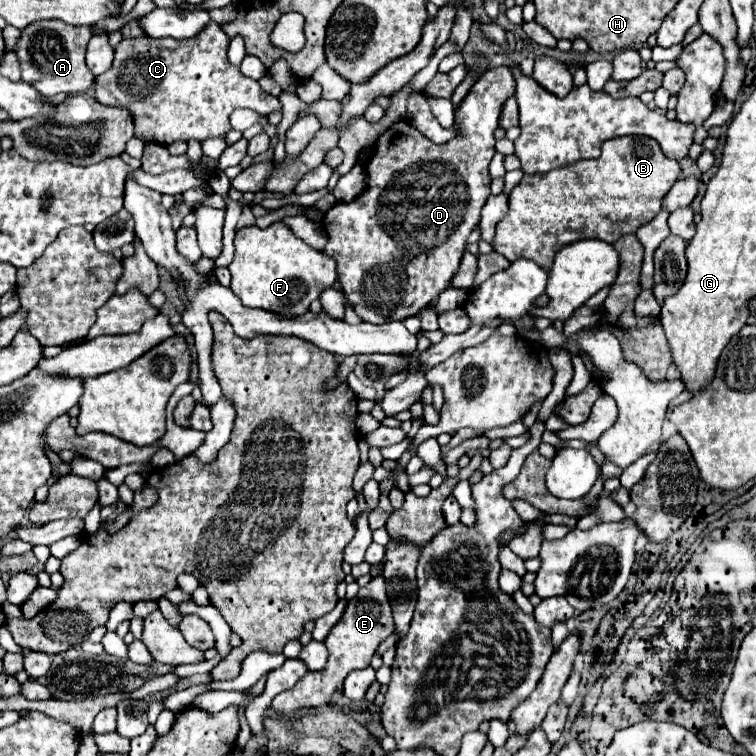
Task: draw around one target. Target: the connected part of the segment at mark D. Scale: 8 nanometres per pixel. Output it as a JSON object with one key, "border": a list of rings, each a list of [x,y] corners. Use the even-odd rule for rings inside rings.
{"border":[[[500,66],[500,68],[492,68],[492,70],[486,70],[484,76],[480,76],[476,80],[476,84],[470,88],[468,96],[464,98],[464,102],[456,108],[456,122],[460,124],[458,128],[458,136],[454,140],[450,140],[448,144],[434,144],[430,142],[426,136],[422,136],[418,130],[410,130],[408,134],[402,134],[402,136],[394,136],[390,140],[390,132],[382,134],[376,142],[376,150],[374,150],[374,156],[370,158],[370,162],[366,164],[366,172],[368,172],[368,188],[352,202],[344,204],[344,202],[338,202],[334,204],[322,218],[322,226],[326,230],[326,236],[328,236],[328,242],[324,246],[324,254],[334,258],[336,264],[338,264],[338,282],[342,286],[342,292],[346,294],[348,298],[348,304],[354,308],[354,312],[364,320],[364,322],[370,322],[370,324],[384,324],[388,320],[404,320],[408,316],[414,316],[418,314],[424,306],[432,304],[440,292],[444,292],[448,286],[450,286],[450,280],[452,276],[456,274],[458,266],[460,266],[460,260],[462,260],[462,254],[464,254],[464,248],[466,248],[466,240],[470,236],[470,232],[478,226],[480,222],[480,210],[484,206],[484,200],[488,200],[490,196],[490,174],[488,174],[488,164],[492,160],[492,156],[496,154],[494,150],[494,130],[498,128],[498,118],[500,118],[500,110],[502,110],[502,104],[514,96],[514,90],[516,90],[516,80],[512,76],[512,70],[508,66]]]}

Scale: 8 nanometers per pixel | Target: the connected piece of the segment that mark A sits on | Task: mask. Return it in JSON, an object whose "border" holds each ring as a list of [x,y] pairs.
{"border":[[[38,20],[22,30],[16,44],[16,54],[22,66],[22,80],[32,84],[42,96],[64,92],[68,96],[86,92],[94,84],[94,74],[88,72],[84,54],[92,38],[92,26],[68,26],[62,20]]]}

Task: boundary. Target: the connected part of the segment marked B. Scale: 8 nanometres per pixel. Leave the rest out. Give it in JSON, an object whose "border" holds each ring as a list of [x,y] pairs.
{"border":[[[624,136],[612,138],[602,144],[602,156],[598,160],[578,160],[564,168],[550,170],[546,174],[522,176],[520,184],[510,192],[508,214],[498,222],[494,236],[494,250],[506,256],[510,262],[518,258],[528,258],[540,268],[550,270],[554,254],[580,238],[598,238],[614,244],[620,236],[634,234],[640,226],[648,224],[660,212],[660,200],[678,180],[680,164],[666,158],[656,140],[648,136]]]}

